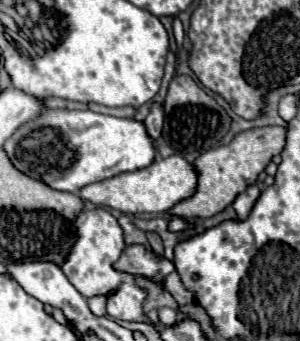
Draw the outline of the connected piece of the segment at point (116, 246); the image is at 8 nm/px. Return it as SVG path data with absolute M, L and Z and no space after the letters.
M94 208L94 210L82 210L76 220L76 242L72 244L68 258L62 264L62 270L66 278L72 282L72 286L84 296L106 296L106 316L114 320L128 320L128 322L146 322L148 316L144 314L142 306L148 296L144 288L136 284L136 278L128 272L116 270L114 264L120 260L120 254L124 252L124 230L120 228L118 220L106 210L106 208Z

